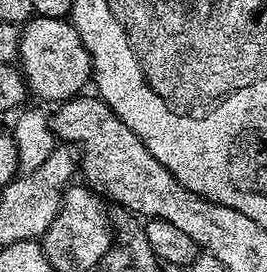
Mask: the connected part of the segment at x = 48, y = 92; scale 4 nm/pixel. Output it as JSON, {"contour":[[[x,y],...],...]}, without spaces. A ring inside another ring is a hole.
{"contour":[[[34,16],[20,27],[21,39],[18,44],[16,61],[30,95],[42,98],[45,102],[60,104],[76,98],[93,76],[91,56],[79,40],[79,32],[72,21],[63,18],[43,18]]]}

